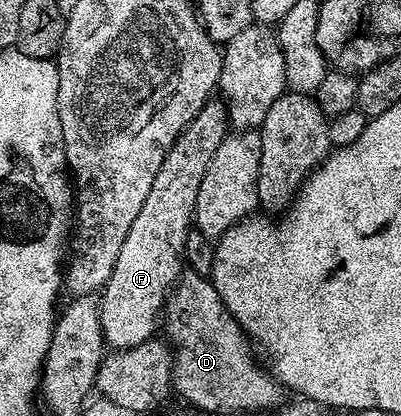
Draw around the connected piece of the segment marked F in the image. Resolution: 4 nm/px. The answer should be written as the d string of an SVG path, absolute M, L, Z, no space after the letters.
M218 101L206 102L181 136L177 136L161 168L157 168L149 196L145 196L141 212L133 219L121 252L117 252L117 264L113 264L113 272L99 298L101 338L111 345L112 351L128 350L156 337L167 296L184 273L187 234L193 228L197 192L201 180L205 180L205 168L213 160L213 152L221 148L229 133L227 107Z

